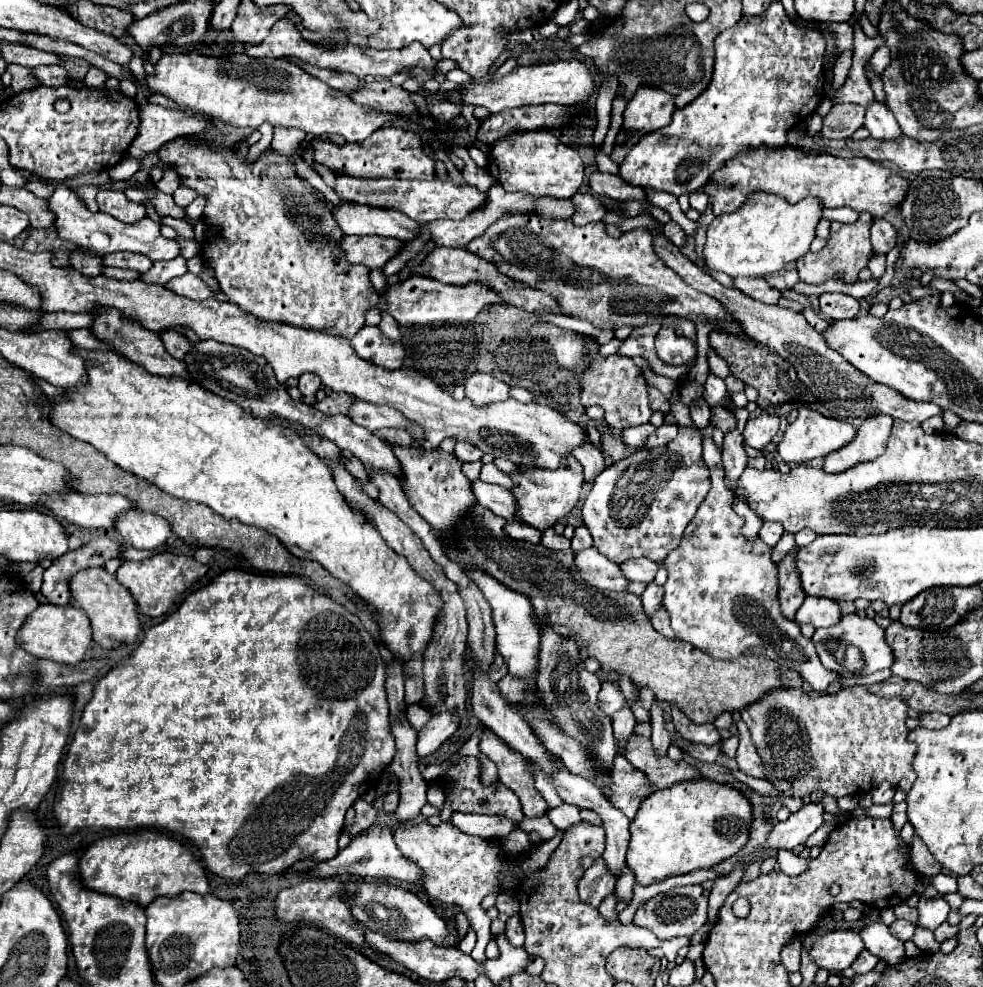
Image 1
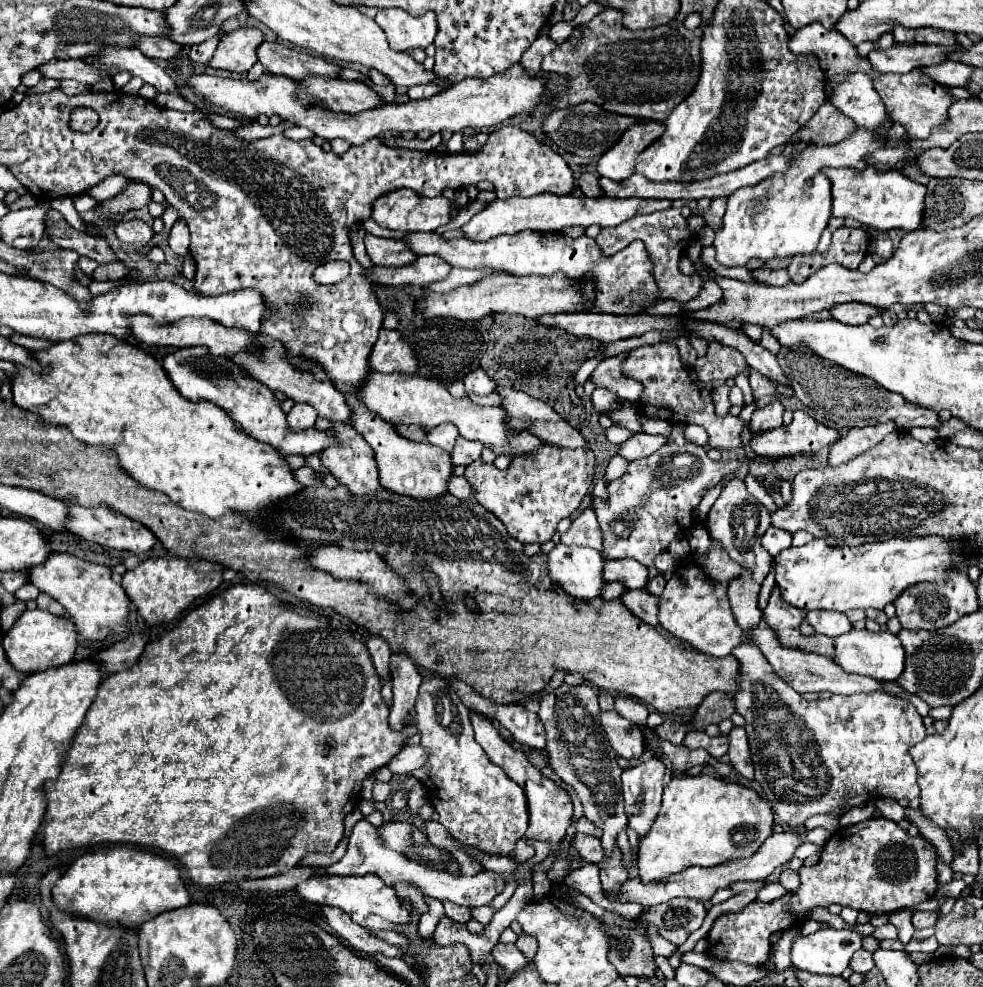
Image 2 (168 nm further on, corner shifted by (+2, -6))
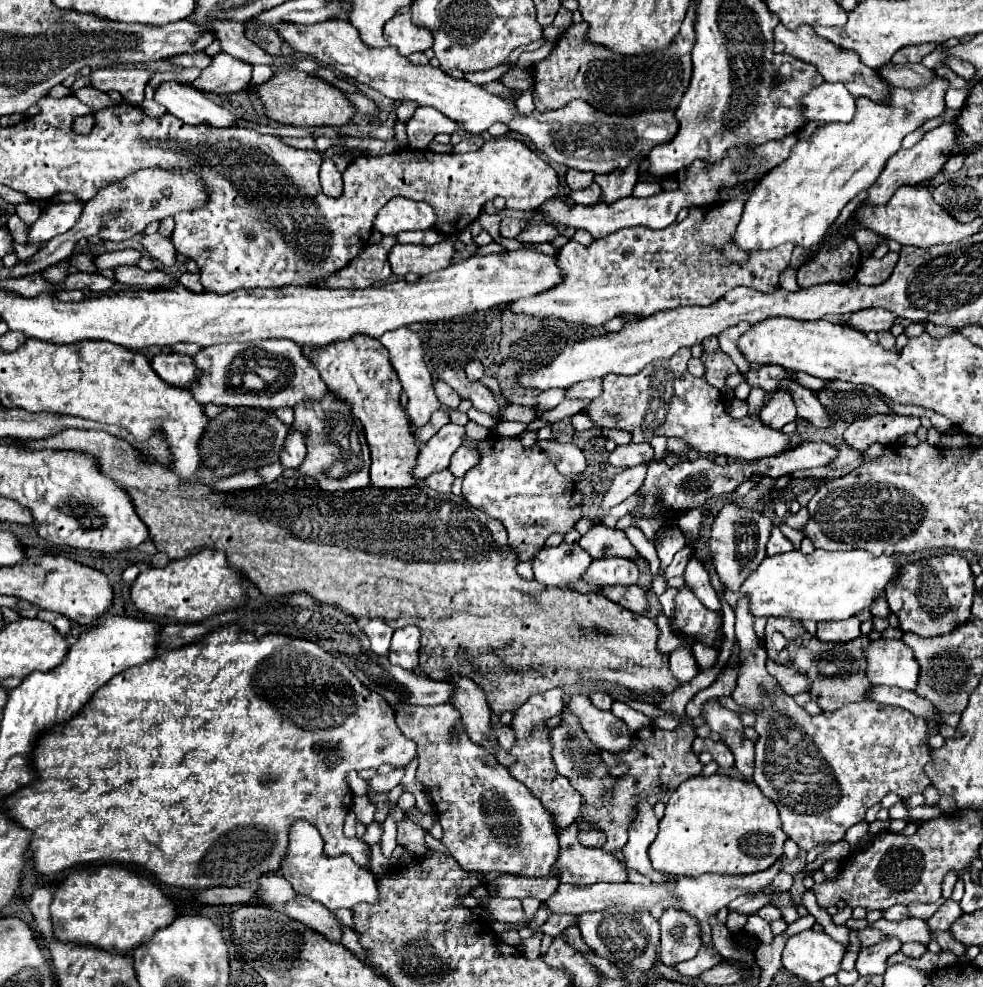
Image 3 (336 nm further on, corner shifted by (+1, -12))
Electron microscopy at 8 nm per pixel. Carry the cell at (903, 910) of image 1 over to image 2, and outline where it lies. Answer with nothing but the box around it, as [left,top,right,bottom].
[913,912,937,928]

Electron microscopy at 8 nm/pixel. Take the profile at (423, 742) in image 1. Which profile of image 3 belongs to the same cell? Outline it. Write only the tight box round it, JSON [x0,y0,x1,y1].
[368,768,404,794]

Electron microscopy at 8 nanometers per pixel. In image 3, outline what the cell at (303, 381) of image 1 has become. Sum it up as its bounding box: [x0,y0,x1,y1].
[280,430,306,470]

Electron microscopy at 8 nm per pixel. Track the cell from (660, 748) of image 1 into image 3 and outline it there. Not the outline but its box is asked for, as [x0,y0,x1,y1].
[622,802,674,888]

